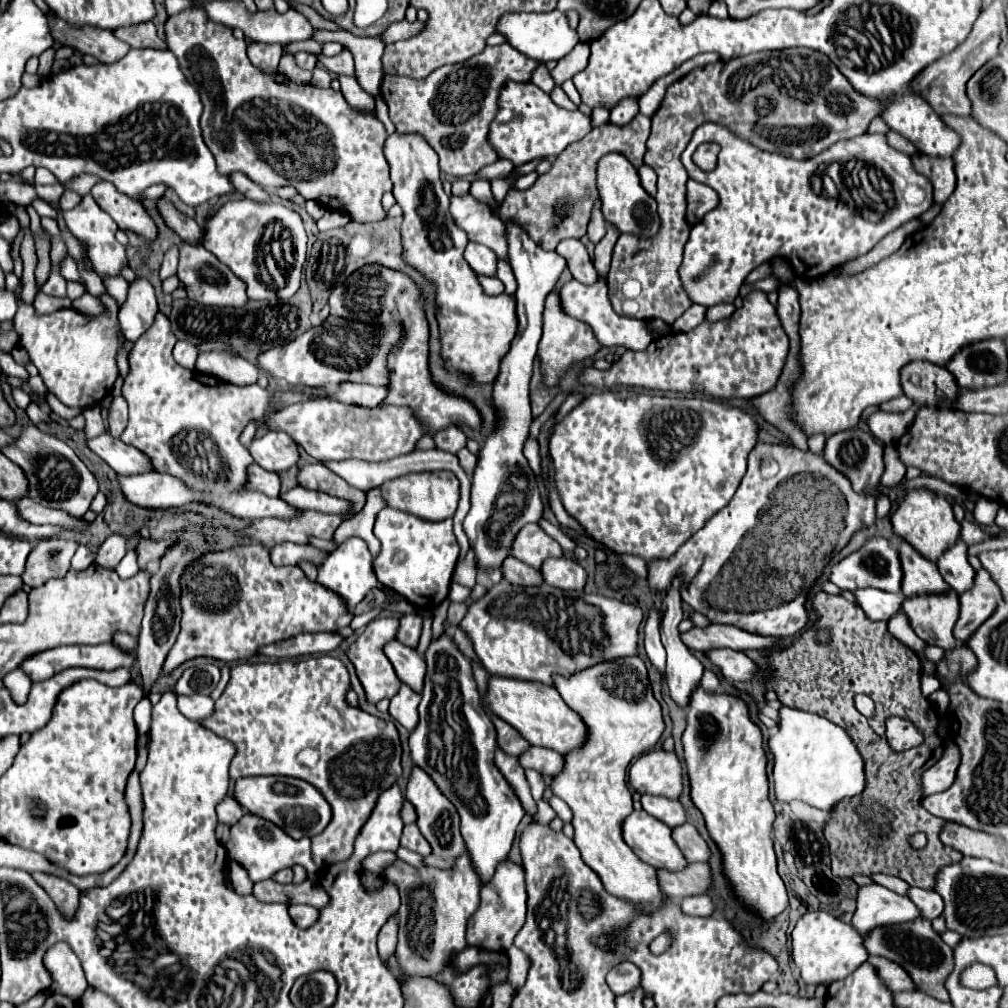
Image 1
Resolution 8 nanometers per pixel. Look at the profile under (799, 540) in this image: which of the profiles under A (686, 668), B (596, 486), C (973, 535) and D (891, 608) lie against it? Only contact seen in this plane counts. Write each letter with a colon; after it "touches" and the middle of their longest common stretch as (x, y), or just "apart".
A: touches (678, 589)
B: touches (713, 514)
C: apart
D: apart

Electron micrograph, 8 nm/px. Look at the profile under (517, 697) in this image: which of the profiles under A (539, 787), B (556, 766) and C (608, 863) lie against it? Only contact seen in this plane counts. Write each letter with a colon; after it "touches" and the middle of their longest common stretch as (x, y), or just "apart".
A: apart
B: touches (548, 747)
C: touches (579, 715)

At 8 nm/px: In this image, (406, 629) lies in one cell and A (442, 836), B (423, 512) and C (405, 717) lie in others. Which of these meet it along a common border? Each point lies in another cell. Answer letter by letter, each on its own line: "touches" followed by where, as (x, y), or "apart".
A: apart
B: apart
C: apart

